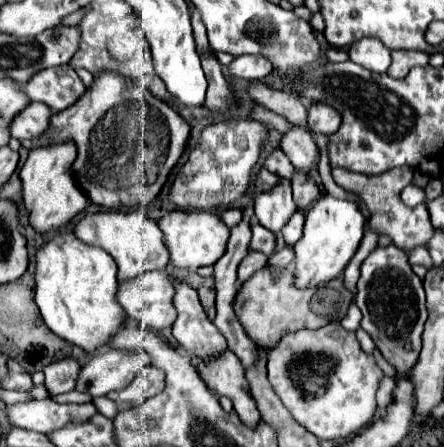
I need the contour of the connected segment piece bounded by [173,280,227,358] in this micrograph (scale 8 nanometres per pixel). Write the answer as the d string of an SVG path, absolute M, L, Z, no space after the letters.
M173 280L173 288L173 304L177 310L173 336L177 338L177 342L183 344L195 358L213 356L227 350L225 338L207 318L203 306L199 304L197 292L189 284L179 280Z

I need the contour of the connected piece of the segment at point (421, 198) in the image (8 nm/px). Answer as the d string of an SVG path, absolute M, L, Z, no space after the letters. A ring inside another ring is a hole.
M409 184L409 186L403 188L401 198L403 198L405 204L409 204L409 206L417 206L417 204L425 202L425 192L419 190L419 188L415 188L415 184Z

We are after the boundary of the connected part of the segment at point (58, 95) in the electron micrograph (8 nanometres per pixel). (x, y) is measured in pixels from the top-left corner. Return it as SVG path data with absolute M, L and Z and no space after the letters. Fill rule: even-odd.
M65 64L35 72L31 80L21 86L21 90L29 100L43 102L53 112L59 112L69 108L85 92L85 84L77 76L77 72L69 64Z

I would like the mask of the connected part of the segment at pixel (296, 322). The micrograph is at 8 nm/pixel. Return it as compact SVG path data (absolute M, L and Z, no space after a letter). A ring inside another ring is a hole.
M265 266L243 284L241 292L233 302L233 308L237 312L237 318L241 314L239 322L243 324L247 336L269 350L287 332L295 332L301 328L321 328L325 324L339 322L347 314L351 302L353 292L345 288L343 276L319 284L319 288L297 288L291 270Z

